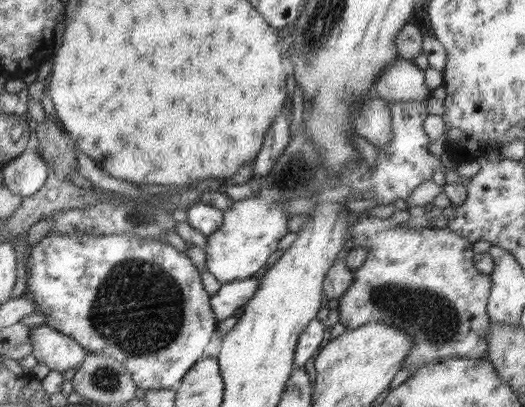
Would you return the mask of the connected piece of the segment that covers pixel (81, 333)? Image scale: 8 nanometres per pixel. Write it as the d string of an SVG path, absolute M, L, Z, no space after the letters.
M48 233L40 242L30 249L31 256L28 259L30 270L27 272L28 289L24 295L32 295L33 301L37 303L37 311L48 317L46 325L50 329L60 331L60 334L74 339L87 353L97 355L108 355L114 357L123 367L130 371L132 380L140 389L172 389L177 390L181 385L182 379L192 370L198 362L206 357L210 341L214 339L220 323L213 311L212 299L204 291L200 283L200 271L194 267L190 257L184 252L178 251L171 244L156 239L138 239L132 233L122 233L122 235L60 235L60 233Z

